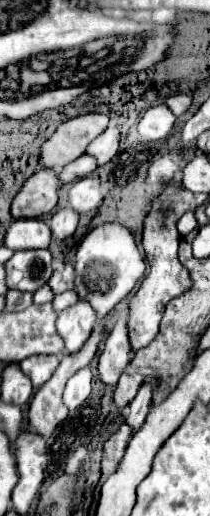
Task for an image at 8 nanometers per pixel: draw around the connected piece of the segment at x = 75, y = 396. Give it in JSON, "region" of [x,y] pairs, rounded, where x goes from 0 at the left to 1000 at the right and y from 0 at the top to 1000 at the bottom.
{"region":[[[395,711],[319,738],[310,762],[300,762],[300,781],[348,797],[405,781],[424,762],[433,762],[433,719],[424,719],[424,711]]]}

